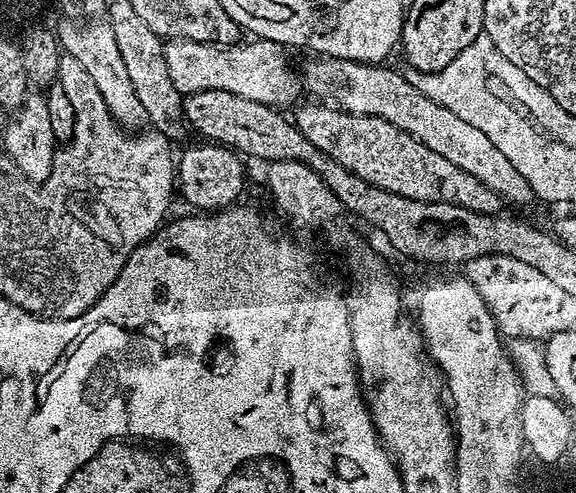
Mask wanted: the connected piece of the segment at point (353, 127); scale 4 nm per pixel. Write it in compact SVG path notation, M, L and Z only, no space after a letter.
M301 101L295 107L294 121L302 136L306 136L314 148L338 160L338 164L342 164L342 168L354 176L366 180L371 186L377 186L379 190L394 192L410 200L449 202L483 214L495 214L501 209L502 200L490 188L486 188L482 180L470 176L470 172L462 172L462 168L458 168L458 164L450 164L446 156L430 152L426 144L405 130L399 130L390 124L390 120L369 114L352 114L335 105L328 105Z

